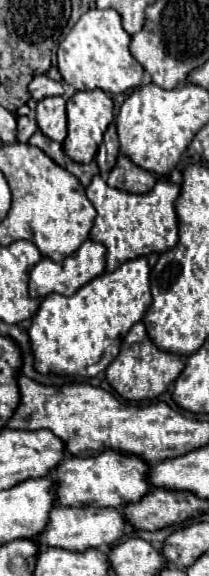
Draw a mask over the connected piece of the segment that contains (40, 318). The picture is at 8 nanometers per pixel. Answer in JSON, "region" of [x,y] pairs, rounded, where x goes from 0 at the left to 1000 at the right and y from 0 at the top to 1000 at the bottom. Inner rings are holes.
{"region":[[[703,446],[598,453],[541,474],[493,474],[435,491],[397,495],[340,516],[282,509],[225,512],[158,547],[139,571],[177,648],[407,658],[493,648],[569,616],[569,599],[589,589],[579,578],[608,578],[656,557],[684,554],[713,526],[722,502]]]}

